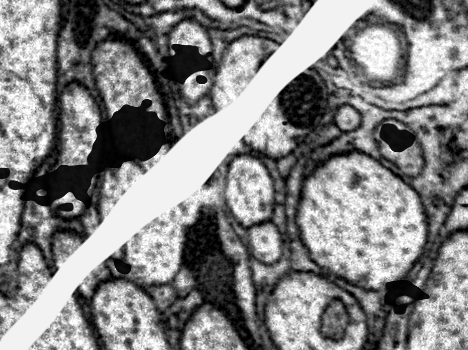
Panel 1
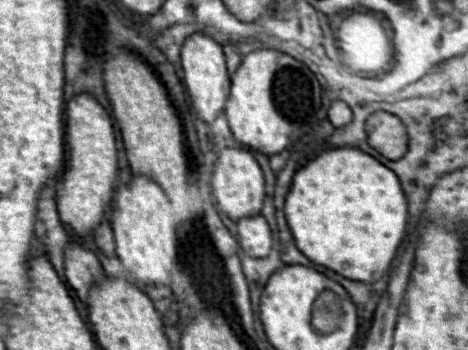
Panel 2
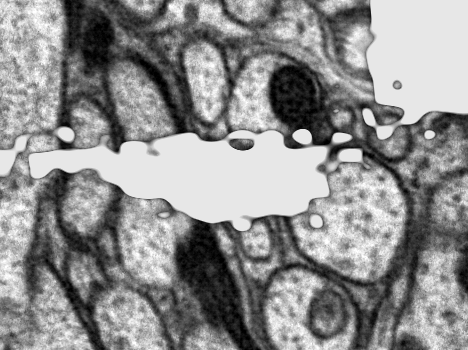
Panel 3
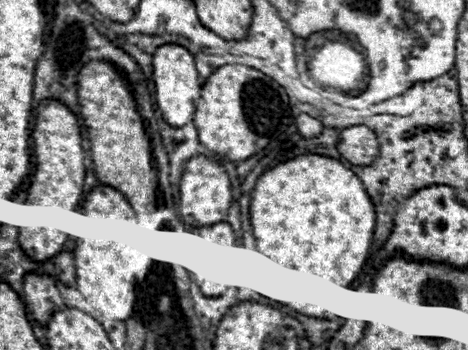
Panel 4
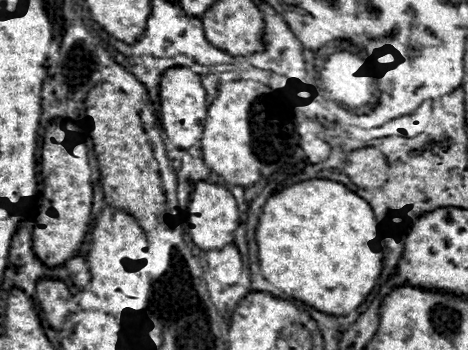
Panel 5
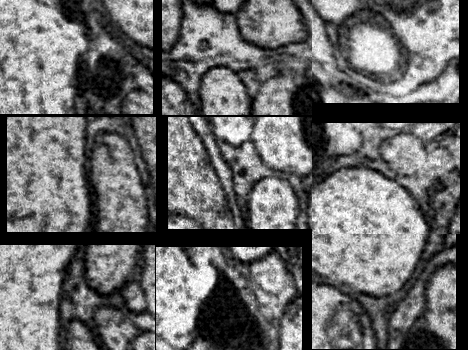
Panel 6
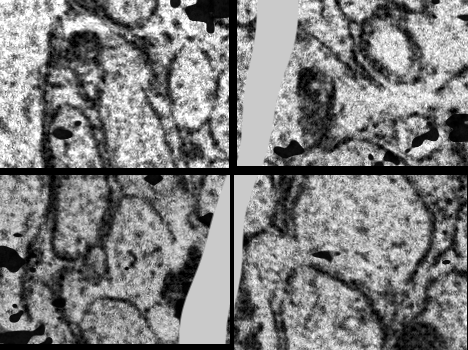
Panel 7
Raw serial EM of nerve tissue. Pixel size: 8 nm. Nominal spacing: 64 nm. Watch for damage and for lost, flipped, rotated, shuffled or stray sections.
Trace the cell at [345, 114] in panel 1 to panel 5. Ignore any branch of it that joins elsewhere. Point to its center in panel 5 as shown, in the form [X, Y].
[317, 151]

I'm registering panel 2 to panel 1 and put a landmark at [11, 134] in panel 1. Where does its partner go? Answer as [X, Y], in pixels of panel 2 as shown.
[18, 140]

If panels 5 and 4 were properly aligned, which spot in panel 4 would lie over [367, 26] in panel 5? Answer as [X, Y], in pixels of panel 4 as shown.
[359, 17]

